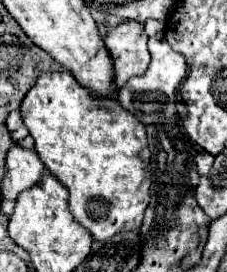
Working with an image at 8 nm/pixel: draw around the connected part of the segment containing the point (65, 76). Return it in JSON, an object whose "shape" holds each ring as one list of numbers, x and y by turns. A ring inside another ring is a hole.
{"shape":[[65,71,65,73,43,73,37,79,37,83,31,87,31,91,25,95,25,99,21,103,21,115,23,115,23,121,25,121,31,137,35,139,35,151,39,153,43,165,69,189,69,209,71,209,75,221,79,225,83,225,85,229,89,229,91,235,93,235,93,239,103,241,103,239,111,239,119,231,131,231,131,229,141,227,143,213,145,213,145,209,149,205,149,199,151,199,151,189,149,189,151,187,151,169,149,169,151,157,149,157,149,147,147,147,145,125,143,123,139,123,129,111,125,111,123,107,119,107,119,103,115,103,113,99,109,101,109,107,105,107,105,105,101,107,101,101,87,87,83,87,81,83,77,83,75,77,69,71]]}

